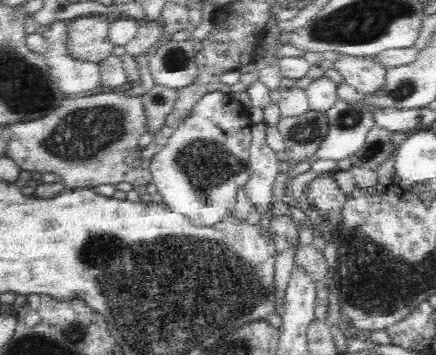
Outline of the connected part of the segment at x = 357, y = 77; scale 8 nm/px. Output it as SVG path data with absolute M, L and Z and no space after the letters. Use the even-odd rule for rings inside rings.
M343 55L332 63L345 82L364 95L379 92L385 84L387 68L381 61L369 57Z

